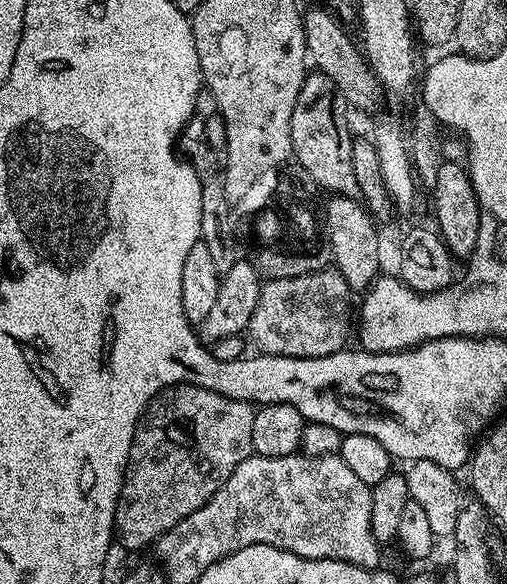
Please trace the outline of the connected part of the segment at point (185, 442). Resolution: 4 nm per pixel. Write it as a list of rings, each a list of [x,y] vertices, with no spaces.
[[[187,383],[183,385],[174,385],[157,393],[156,396],[152,398],[151,405],[144,410],[144,416],[141,417],[140,423],[136,427],[136,434],[132,437],[130,455],[128,456],[126,471],[124,472],[124,482],[120,488],[120,498],[116,504],[116,527],[114,533],[118,538],[119,544],[121,541],[128,549],[144,549],[147,545],[155,546],[160,538],[165,537],[174,526],[178,523],[182,523],[182,519],[194,515],[194,511],[201,509],[208,500],[224,486],[226,479],[230,479],[234,467],[238,463],[245,461],[246,458],[253,456],[253,435],[254,409],[249,402],[230,399],[226,395],[218,395],[209,389],[203,389],[197,385],[190,385]]]

